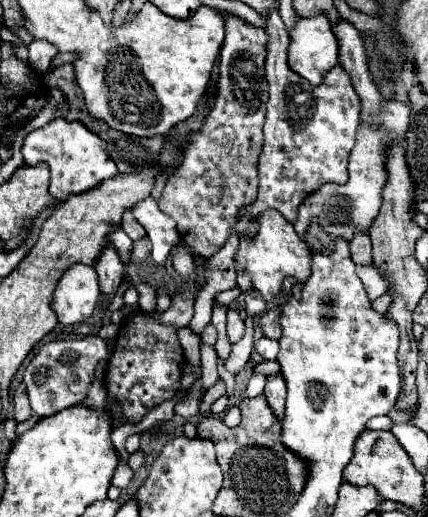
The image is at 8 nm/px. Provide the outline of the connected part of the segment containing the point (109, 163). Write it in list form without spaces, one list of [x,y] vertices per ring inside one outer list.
[[[56,118],[44,128],[36,128],[26,134],[22,142],[22,156],[26,164],[46,162],[50,166],[50,196],[58,202],[64,202],[68,196],[82,194],[102,184],[108,178],[116,178],[120,172],[116,162],[108,158],[106,142],[90,132],[82,122],[68,122],[66,118]]]

